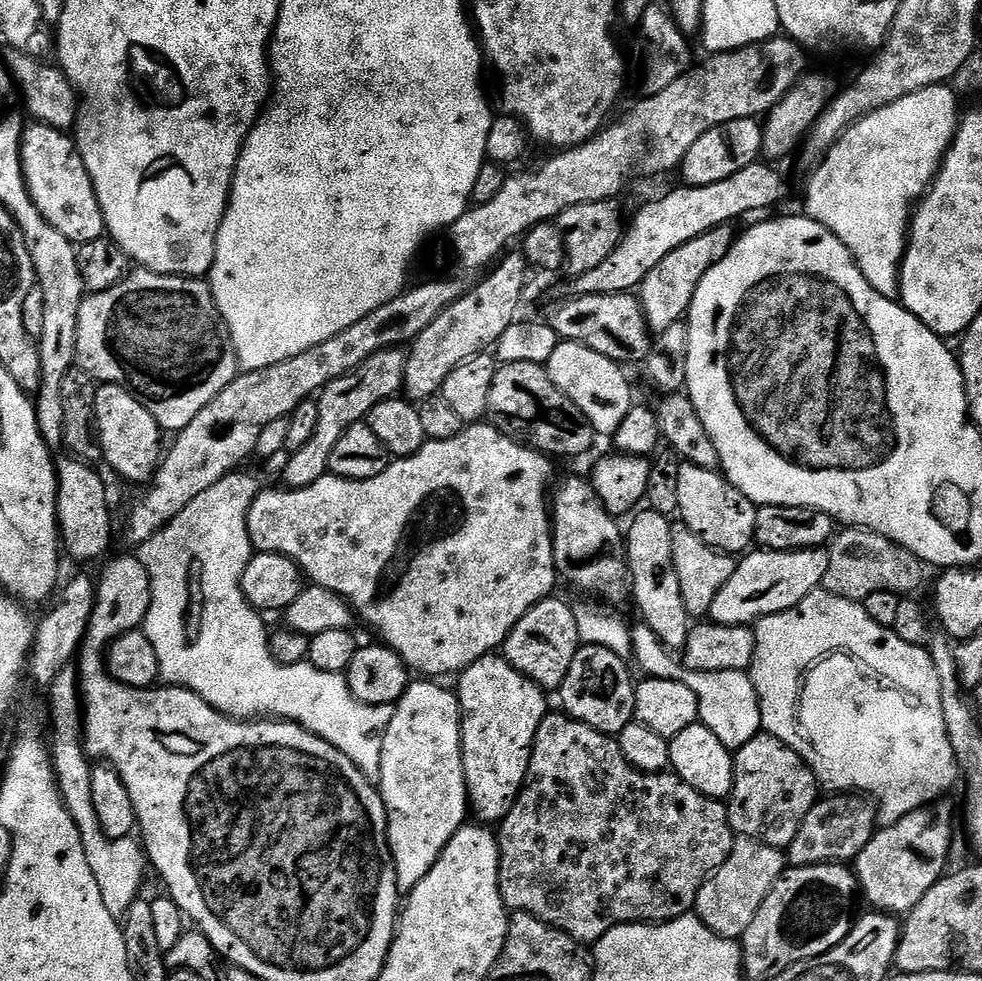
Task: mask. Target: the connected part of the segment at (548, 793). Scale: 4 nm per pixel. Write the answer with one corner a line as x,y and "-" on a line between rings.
552,710
544,717
542,726
534,738
530,766
526,774
524,789
520,791
514,810
498,825
500,841
500,893
505,908
512,912
525,912
574,938
585,946
596,945
610,930
619,924
659,924
679,916
687,916
696,907
698,890
710,879
713,872
730,858
734,843
734,833
728,821
728,805
719,800
710,800
682,777
669,770
666,772
643,772
626,760
620,749
619,739
607,736
586,722
578,722
573,716
565,716
563,711

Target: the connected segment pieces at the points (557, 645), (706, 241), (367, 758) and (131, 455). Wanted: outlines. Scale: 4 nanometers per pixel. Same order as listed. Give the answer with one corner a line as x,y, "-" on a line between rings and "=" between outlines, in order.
549,598
538,602
514,626
502,645
502,655
526,678
545,690
559,689
561,683
570,674
570,662
582,646
578,632
577,613
564,600
=
723,224
690,242
686,246
678,246
678,250
670,250
650,274
640,283
638,295
640,305
646,314
646,322
653,333
659,334
670,330
670,326
681,323
688,315
688,307
692,305
694,294
698,290
698,282
706,278
706,270
710,270
732,248
738,235
732,224
=
244,471
231,472
226,478
214,482
214,486
210,486
210,490
202,490
202,494
198,494
198,498
194,498
194,502
190,502
190,506
186,506
178,513
161,532
155,532
145,544
139,545
138,559
142,562
142,566
146,566
146,574
150,574
150,594
152,595
150,598
150,610
146,614
142,630
146,634
146,638
150,638
150,642
154,642
154,650
158,653
160,680
165,685
173,688
185,688
194,694
198,694
207,704
214,706
214,710
233,718
242,720
275,718
278,720
291,720
293,724
301,724
305,730
313,732
315,736
330,742
330,746
334,746
339,752
346,754
346,758
350,758
350,762
354,762
354,766
358,766
358,770
362,770
362,774
367,776
369,780
373,782
379,781
380,771
382,770
382,742
384,741
386,730
390,726
393,705
383,704
376,708
372,704
363,704
353,694
348,685
347,675
318,670
313,664
307,662
302,664
278,663
274,658
274,654
270,654
270,646
268,645
270,632
269,629
264,629
265,617
257,612
244,597
242,574
246,574
246,566
252,561
254,555
250,530
248,529
248,515
254,498
258,498
258,494
262,490
262,484
259,484
250,473
=
100,384
94,398
94,414
104,451
103,463
108,463
124,480
151,481
162,459
162,429
154,414
146,410
144,401
117,384

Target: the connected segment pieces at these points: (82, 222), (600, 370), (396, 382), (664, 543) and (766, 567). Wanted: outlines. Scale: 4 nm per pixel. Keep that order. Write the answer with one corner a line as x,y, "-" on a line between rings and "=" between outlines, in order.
29,123
25,127
24,137
20,143
20,153
30,198
34,198
34,206
38,206
42,218
46,218
46,222
50,222
50,226
54,226
58,234
62,234
71,244
77,246
86,242
94,242
98,237
105,235
104,215
98,206
94,182
82,162
75,139
69,133
59,132
45,124
=
569,340
563,341
550,354
547,365
548,377
586,414
586,418
594,426
601,437
615,437
618,426
626,419
626,414
634,407
632,400
632,384
624,377
625,369
616,361
606,358
606,354
598,354
598,350
590,350
581,344
=
383,348
378,354
366,358
362,366
330,382
318,393
318,430
302,450
289,455
286,470
282,474
283,483
287,487
308,488
318,482
318,478
329,475
330,454
334,454
338,438
342,438
342,434
346,434
350,426
361,423
369,416
378,402
393,399
403,389
407,362
408,357
400,348
=
651,510
637,511
631,520
632,525
626,528
631,599
636,599
644,615
643,623
654,632
664,648
683,649
693,621
686,610
686,602
682,602
682,582
678,582
678,570
674,568
673,521
=
827,547
807,548
797,552
749,551
737,563
734,574
730,574
730,582
726,582
722,590
718,590
714,606
710,606
708,611
711,623
752,626
762,618
782,614
798,606
802,598
823,585
828,567
830,558

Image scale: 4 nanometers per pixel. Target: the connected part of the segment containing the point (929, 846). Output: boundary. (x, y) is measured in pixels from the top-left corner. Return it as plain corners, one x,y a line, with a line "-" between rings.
941,798
931,808
919,808
898,822
877,829
854,861
859,891
873,909
887,915
907,915
946,874
953,820
953,804
948,798

